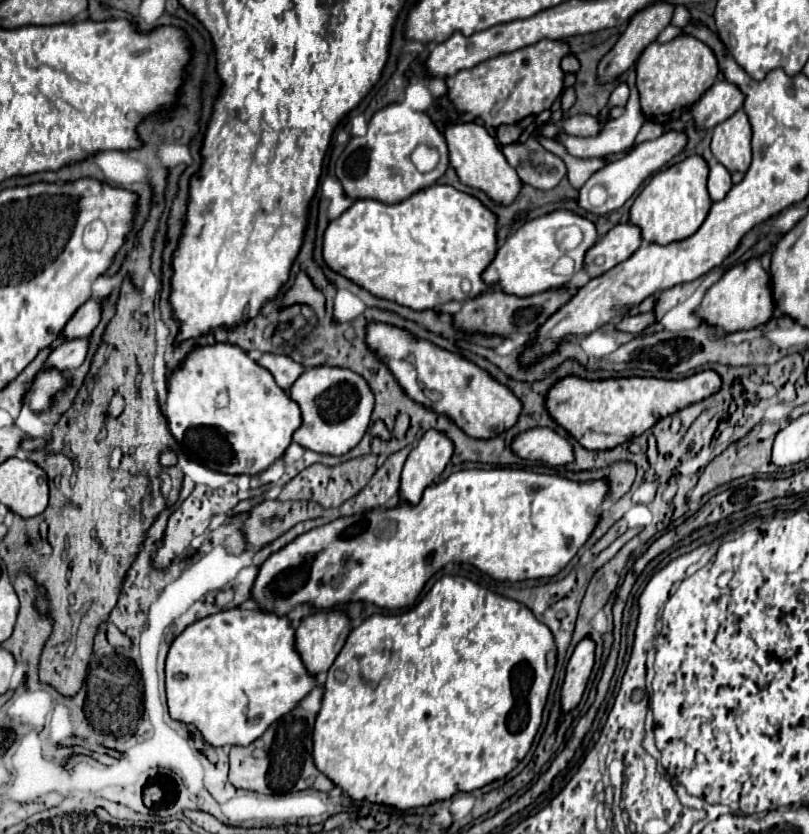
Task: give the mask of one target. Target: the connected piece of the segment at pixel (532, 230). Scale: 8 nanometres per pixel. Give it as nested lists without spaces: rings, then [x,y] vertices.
[[[567,209],[551,211],[547,215],[541,215],[537,219],[523,223],[499,247],[493,263],[485,269],[483,279],[485,283],[497,285],[505,293],[511,293],[517,297],[535,295],[541,291],[549,291],[553,287],[567,285],[574,273],[585,267],[585,255],[597,243],[597,239],[599,239],[597,227],[587,217],[581,217]]]

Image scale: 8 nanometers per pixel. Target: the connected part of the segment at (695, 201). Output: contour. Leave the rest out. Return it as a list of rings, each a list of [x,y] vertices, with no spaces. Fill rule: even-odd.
[[[701,155],[687,157],[681,163],[675,163],[669,169],[655,173],[631,207],[631,223],[641,227],[643,239],[665,245],[691,237],[707,219],[713,203],[707,191],[707,177],[709,165]]]

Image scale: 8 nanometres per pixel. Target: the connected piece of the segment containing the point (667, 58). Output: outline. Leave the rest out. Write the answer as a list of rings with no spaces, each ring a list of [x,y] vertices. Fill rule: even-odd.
[[[679,35],[669,43],[651,43],[637,61],[637,89],[647,121],[669,123],[679,119],[715,83],[717,57],[709,45],[693,35]]]

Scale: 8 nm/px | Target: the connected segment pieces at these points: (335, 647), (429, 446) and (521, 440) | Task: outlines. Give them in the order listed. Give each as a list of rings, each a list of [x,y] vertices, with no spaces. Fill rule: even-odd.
[[[319,611],[301,621],[295,631],[295,647],[309,669],[319,675],[327,671],[351,633],[351,621],[343,611]]]
[[[427,431],[419,445],[409,453],[403,473],[399,495],[401,501],[409,505],[417,505],[421,501],[423,491],[437,481],[443,473],[445,465],[453,455],[453,443],[439,431]]]
[[[533,427],[519,433],[513,439],[511,449],[523,459],[539,459],[549,465],[565,465],[573,461],[571,445],[549,427]]]

